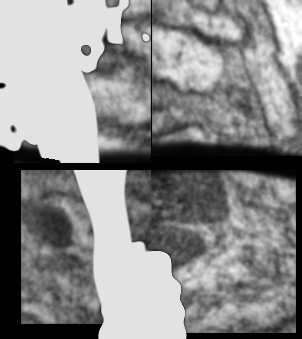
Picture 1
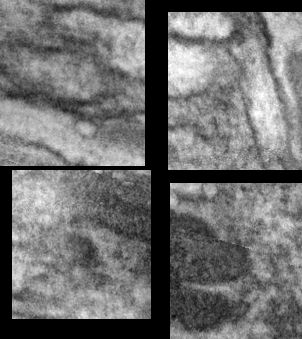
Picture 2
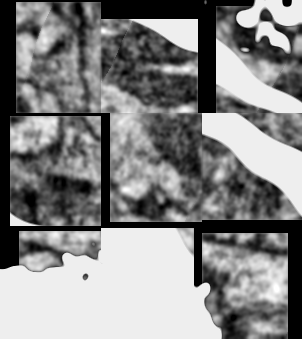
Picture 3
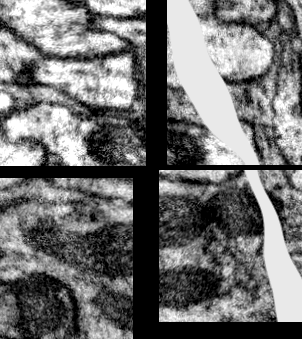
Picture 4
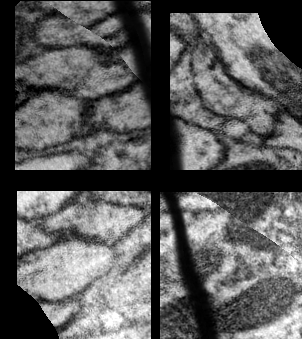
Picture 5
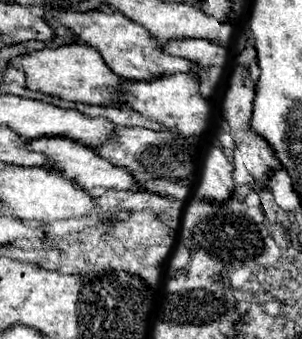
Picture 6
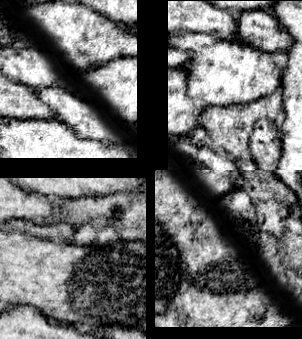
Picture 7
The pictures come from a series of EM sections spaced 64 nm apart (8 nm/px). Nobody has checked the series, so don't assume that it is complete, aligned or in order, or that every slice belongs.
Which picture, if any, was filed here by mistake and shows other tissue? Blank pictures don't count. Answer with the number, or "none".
none

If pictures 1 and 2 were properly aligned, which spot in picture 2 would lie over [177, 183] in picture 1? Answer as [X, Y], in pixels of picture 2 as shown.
[189, 245]

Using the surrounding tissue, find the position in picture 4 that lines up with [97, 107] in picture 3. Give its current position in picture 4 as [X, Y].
[286, 132]

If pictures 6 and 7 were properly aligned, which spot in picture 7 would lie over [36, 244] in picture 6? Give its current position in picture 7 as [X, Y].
[26, 219]

